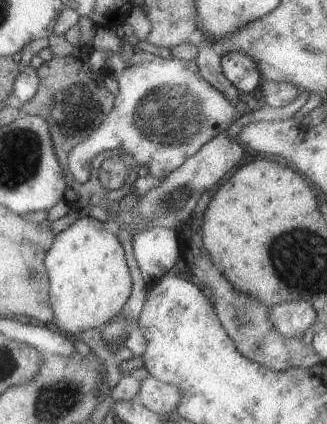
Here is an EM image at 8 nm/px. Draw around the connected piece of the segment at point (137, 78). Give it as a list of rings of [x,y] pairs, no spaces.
[[[136,47],[128,48],[121,55],[107,53],[104,70],[111,73],[119,87],[114,103],[108,116],[84,136],[79,143],[68,150],[67,165],[69,173],[80,184],[89,179],[91,161],[93,157],[105,149],[112,150],[114,154],[125,157],[130,162],[147,168],[147,174],[155,179],[172,173],[179,165],[199,151],[199,148],[219,135],[221,131],[227,131],[241,115],[248,113],[249,109],[242,101],[227,101],[221,93],[199,75],[197,65],[193,60],[179,60],[170,56],[168,59],[144,52]]]

